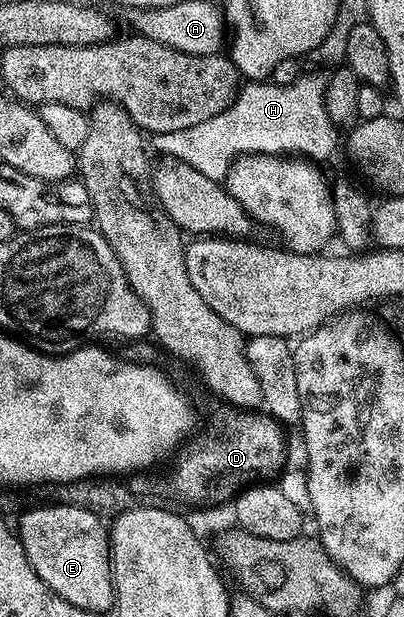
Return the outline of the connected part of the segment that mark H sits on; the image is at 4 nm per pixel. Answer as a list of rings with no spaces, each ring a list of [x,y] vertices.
[[[306,72],[287,86],[275,86],[269,80],[247,81],[227,110],[212,116],[212,120],[204,120],[204,124],[192,128],[153,135],[152,142],[156,149],[163,150],[163,155],[180,160],[215,180],[225,179],[230,163],[239,154],[290,154],[294,146],[302,152],[315,150],[318,154],[337,146],[339,149],[339,131],[328,120],[324,104],[326,79],[325,73]]]

